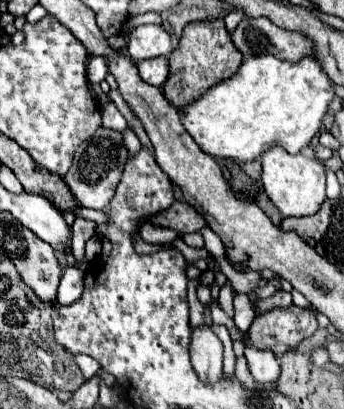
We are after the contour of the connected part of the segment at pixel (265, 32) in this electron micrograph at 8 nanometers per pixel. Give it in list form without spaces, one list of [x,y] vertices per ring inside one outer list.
[[[244,18],[230,38],[246,58],[272,54],[280,60],[298,62],[298,58],[312,54],[312,42],[306,36],[282,30],[268,18]]]

